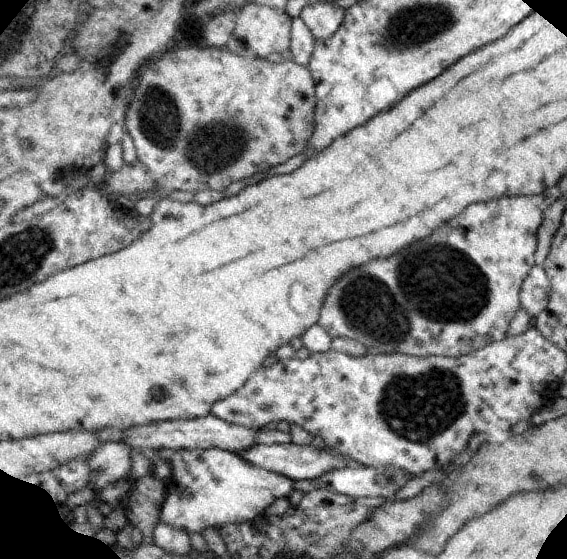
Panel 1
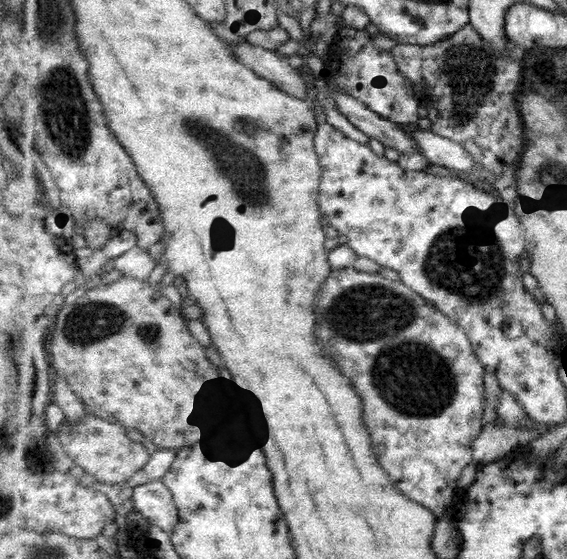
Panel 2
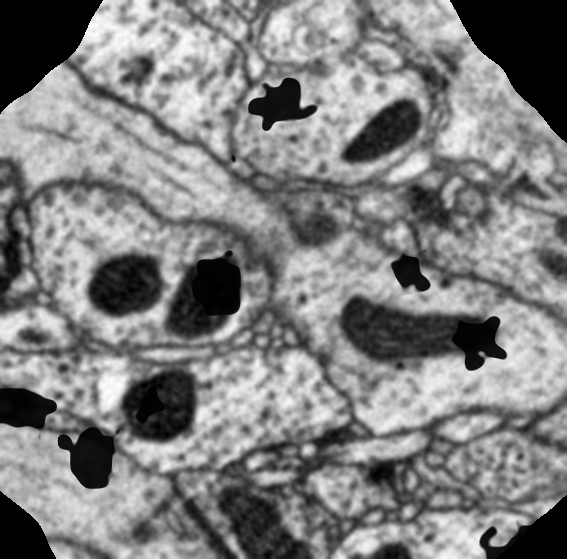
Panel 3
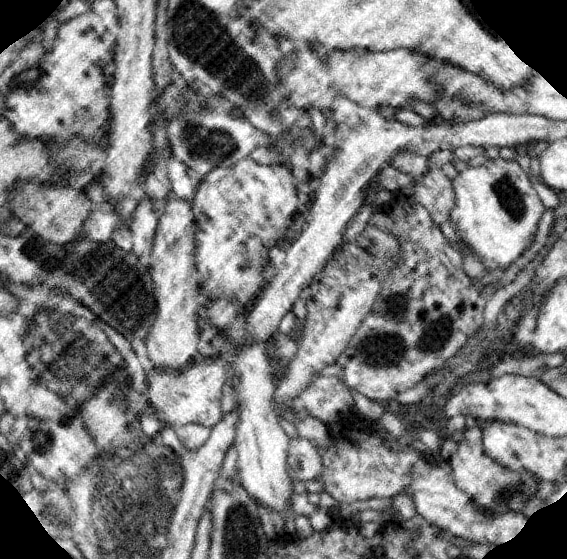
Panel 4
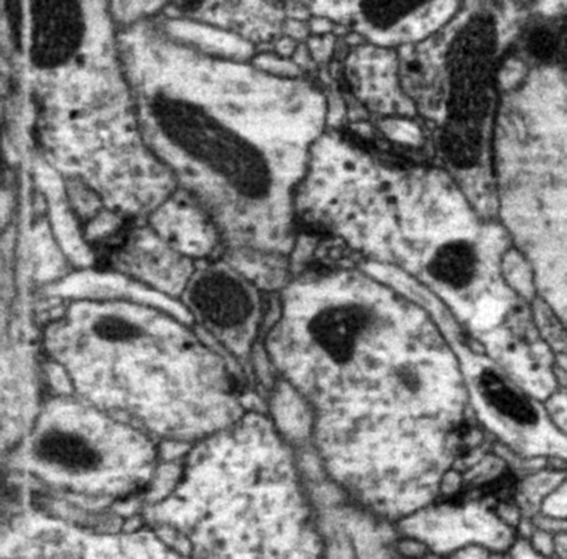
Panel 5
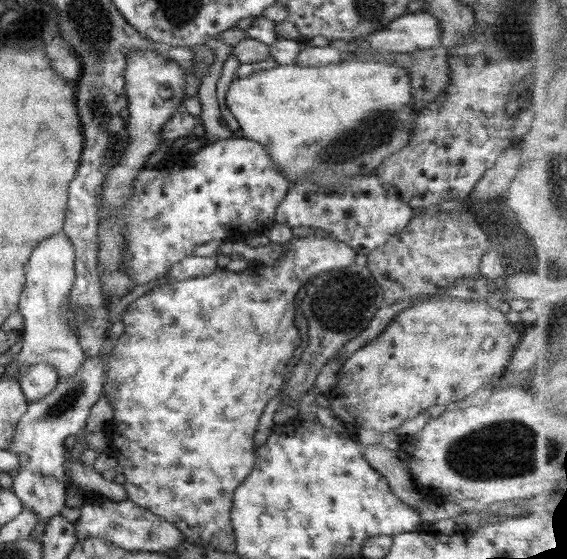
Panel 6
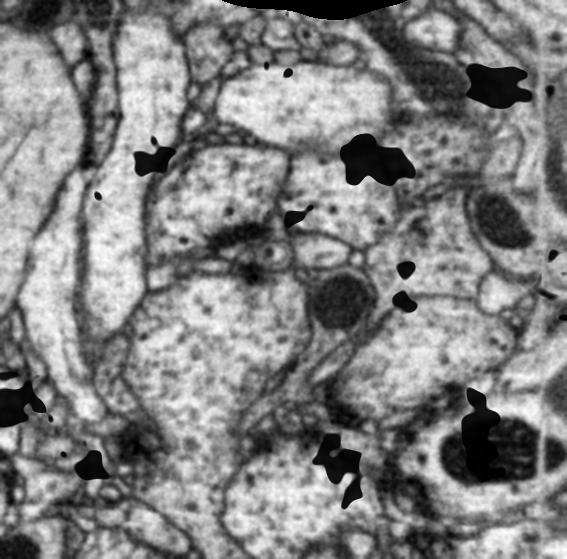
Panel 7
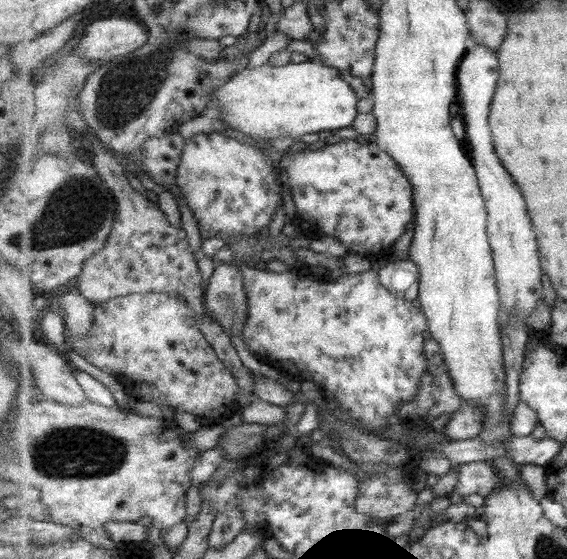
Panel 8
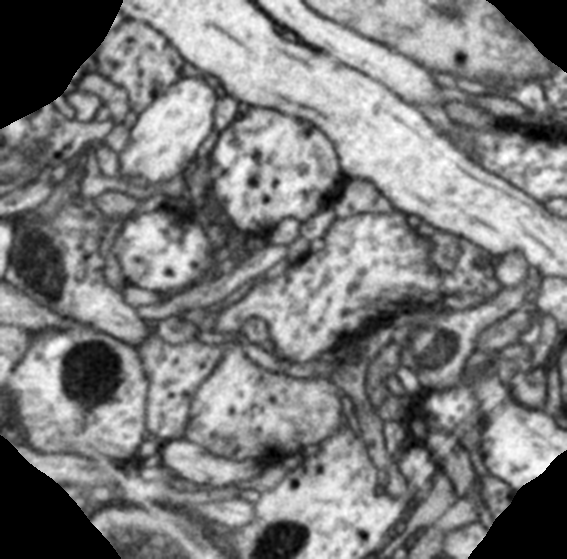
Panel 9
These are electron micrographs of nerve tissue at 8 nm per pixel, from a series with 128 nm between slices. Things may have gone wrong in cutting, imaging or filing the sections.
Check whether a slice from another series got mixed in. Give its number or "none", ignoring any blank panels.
4

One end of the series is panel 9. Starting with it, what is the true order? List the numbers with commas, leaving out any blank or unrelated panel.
9, 8, 7, 6, 5, 3, 2, 1

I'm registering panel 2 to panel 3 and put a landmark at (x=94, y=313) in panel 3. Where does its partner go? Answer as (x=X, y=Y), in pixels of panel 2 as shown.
(x=452, y=381)

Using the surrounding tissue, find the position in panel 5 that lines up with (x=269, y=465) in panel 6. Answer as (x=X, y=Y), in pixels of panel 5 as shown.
(x=297, y=465)

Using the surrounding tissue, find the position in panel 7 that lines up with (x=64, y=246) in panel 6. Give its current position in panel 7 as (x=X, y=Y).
(x=64, y=246)

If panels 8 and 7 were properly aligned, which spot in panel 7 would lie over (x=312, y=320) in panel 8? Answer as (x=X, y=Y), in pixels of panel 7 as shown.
(x=254, y=320)

